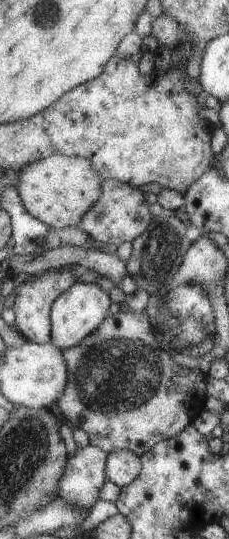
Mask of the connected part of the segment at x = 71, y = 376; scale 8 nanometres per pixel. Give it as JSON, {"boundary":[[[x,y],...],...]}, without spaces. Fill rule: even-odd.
{"boundary":[[[123,304],[118,313],[106,317],[93,333],[76,346],[62,351],[68,380],[56,407],[74,428],[86,433],[89,444],[106,453],[125,450],[139,457],[155,444],[177,436],[196,416],[204,413],[206,373],[172,362],[154,340],[148,318],[146,313],[131,311]]]}

